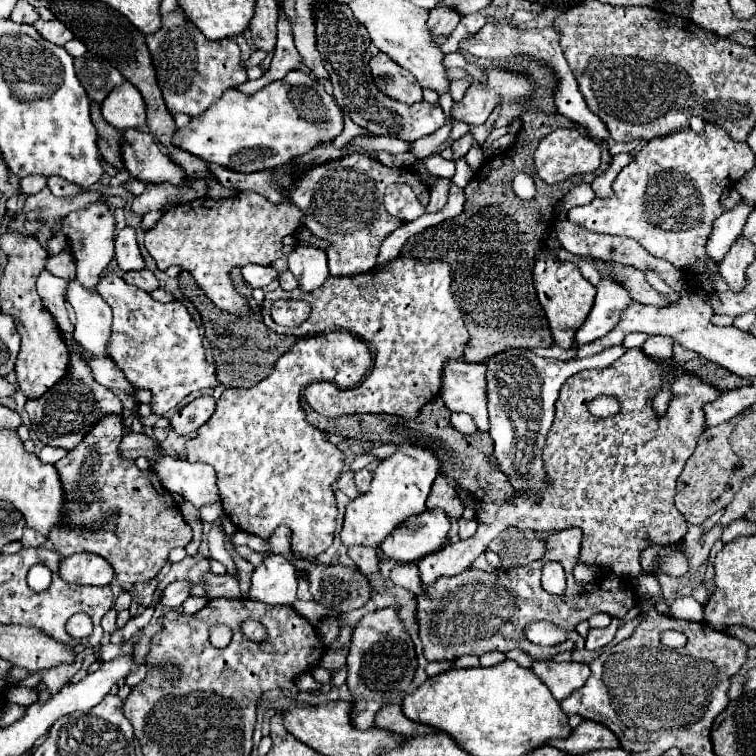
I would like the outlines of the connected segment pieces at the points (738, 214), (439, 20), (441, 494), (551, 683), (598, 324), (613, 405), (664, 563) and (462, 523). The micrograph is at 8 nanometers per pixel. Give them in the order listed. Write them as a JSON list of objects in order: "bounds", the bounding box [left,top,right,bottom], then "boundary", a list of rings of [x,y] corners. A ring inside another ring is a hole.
[{"bounds":[707,200,753,262],"boundary":[[[739,200],[731,210],[723,212],[715,220],[713,238],[709,238],[709,246],[707,246],[709,258],[713,258],[715,262],[721,262],[721,258],[725,256],[725,250],[729,250],[729,246],[741,236],[745,218],[749,216],[751,210],[753,210],[751,204],[747,204],[745,200]]]},{"bounds":[429,6,461,38],"boundary":[[[441,6],[433,8],[431,14],[429,14],[429,32],[435,34],[435,36],[445,36],[449,38],[449,34],[453,32],[453,28],[457,26],[457,22],[461,20],[461,16],[457,16],[455,10],[445,10]]]},{"bounds":[427,476,463,518],"boundary":[[[437,476],[431,488],[431,494],[427,498],[427,508],[441,508],[445,514],[449,514],[449,518],[461,518],[463,514],[463,504],[457,498],[455,490],[447,484],[445,476]]]},{"bounds":[531,662,589,700],"boundary":[[[533,662],[531,670],[541,678],[541,682],[551,690],[551,694],[557,700],[567,698],[573,690],[581,688],[585,680],[589,678],[589,666],[587,664],[575,664],[575,662]]]},{"bounds":[573,278,629,346],"boundary":[[[603,278],[601,286],[597,288],[595,306],[591,308],[587,320],[577,330],[573,338],[573,346],[589,344],[601,336],[605,336],[613,326],[617,324],[617,318],[621,316],[621,310],[629,306],[629,294],[625,288],[621,288],[617,282]]]},{"bounds":[589,396,621,418],"boundary":[[[597,396],[595,400],[589,402],[589,412],[595,418],[609,418],[615,416],[621,410],[621,402],[611,396]]]},{"bounds":[641,544,687,576],"boundary":[[[675,544],[649,546],[641,552],[641,568],[649,574],[655,574],[659,568],[671,576],[683,576],[687,572],[687,556]]]},{"bounds":[459,520,477,540],"boundary":[[[459,520],[459,538],[465,540],[465,538],[471,538],[477,530],[477,520]]]}]

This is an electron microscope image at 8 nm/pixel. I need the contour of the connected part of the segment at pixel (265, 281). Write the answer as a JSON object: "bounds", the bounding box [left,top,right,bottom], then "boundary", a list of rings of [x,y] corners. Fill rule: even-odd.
{"bounds":[241,264,279,288],"boundary":[[[249,264],[241,268],[241,274],[251,288],[265,288],[273,282],[273,278],[279,276],[271,266],[257,266],[257,264]]]}

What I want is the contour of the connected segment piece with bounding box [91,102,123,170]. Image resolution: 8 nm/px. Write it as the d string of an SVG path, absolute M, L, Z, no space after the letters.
M91 102L91 120L97 128L97 146L101 156L105 158L107 164L115 166L117 170L123 170L123 162L121 162L121 132L117 132L109 122L105 122L105 118L101 116L101 110L97 106L97 102Z

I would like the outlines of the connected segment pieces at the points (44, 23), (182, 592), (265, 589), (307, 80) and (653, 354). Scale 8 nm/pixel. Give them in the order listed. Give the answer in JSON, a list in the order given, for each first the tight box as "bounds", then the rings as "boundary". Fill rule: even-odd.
[{"bounds":[33,20,73,46],"boundary":[[[37,20],[33,26],[39,30],[39,34],[45,40],[49,40],[57,46],[65,46],[65,42],[69,42],[73,38],[69,28],[65,24],[61,24],[59,20]]]},{"bounds":[161,582,189,608],"boundary":[[[173,582],[161,594],[161,604],[169,608],[181,608],[189,596],[189,582]]]},{"bounds":[247,556,297,604],"boundary":[[[267,556],[251,574],[247,598],[265,604],[293,604],[297,590],[297,570],[285,556]]]},{"bounds":[173,70,343,172],"boundary":[[[293,70],[287,78],[277,80],[255,94],[243,94],[237,88],[229,88],[223,96],[209,106],[203,114],[193,116],[191,122],[183,128],[177,128],[173,134],[173,146],[205,160],[215,162],[225,168],[233,168],[237,172],[259,172],[259,170],[275,170],[289,160],[309,152],[315,144],[329,142],[339,136],[343,130],[343,114],[335,100],[323,90],[323,86],[311,78],[311,74]]]},{"bounds":[641,336,673,364],"boundary":[[[649,336],[649,340],[641,346],[643,354],[651,358],[657,364],[670,363],[672,360],[673,340],[671,338],[659,338],[659,336]]]}]

